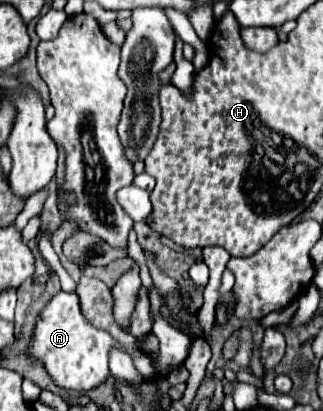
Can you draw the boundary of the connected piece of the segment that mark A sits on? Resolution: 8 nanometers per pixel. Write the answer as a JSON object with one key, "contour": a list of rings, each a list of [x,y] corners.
{"contour":[[[59,292],[51,298],[47,308],[37,318],[35,342],[31,346],[31,354],[45,364],[45,368],[49,370],[51,378],[59,388],[83,392],[99,386],[107,378],[109,374],[107,352],[111,346],[119,346],[119,344],[105,330],[95,330],[95,326],[91,326],[83,318],[79,310],[77,294]]]}

